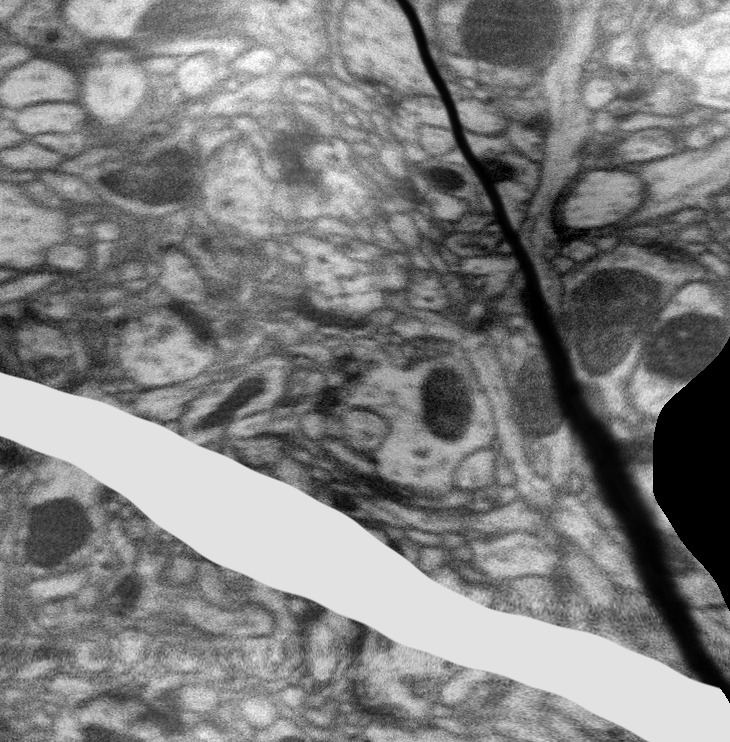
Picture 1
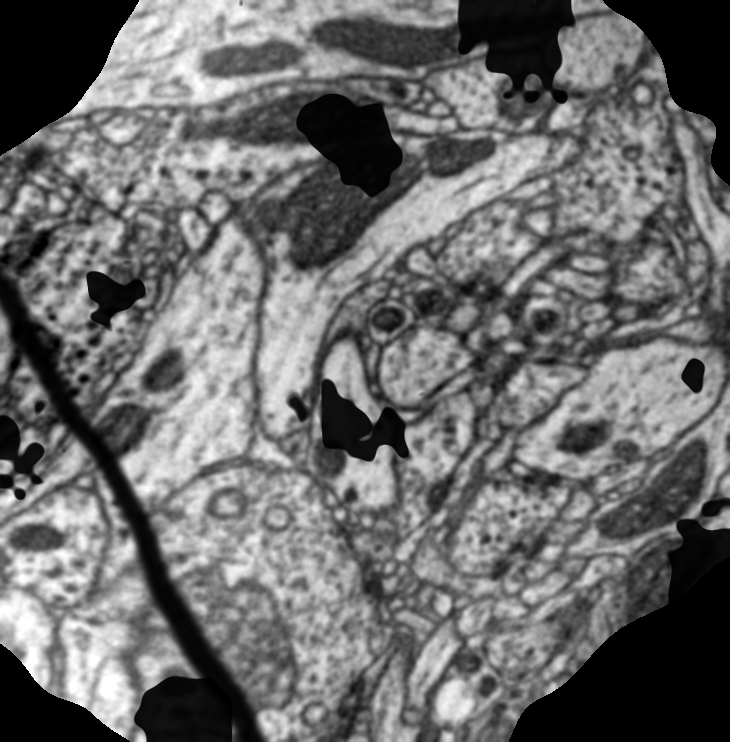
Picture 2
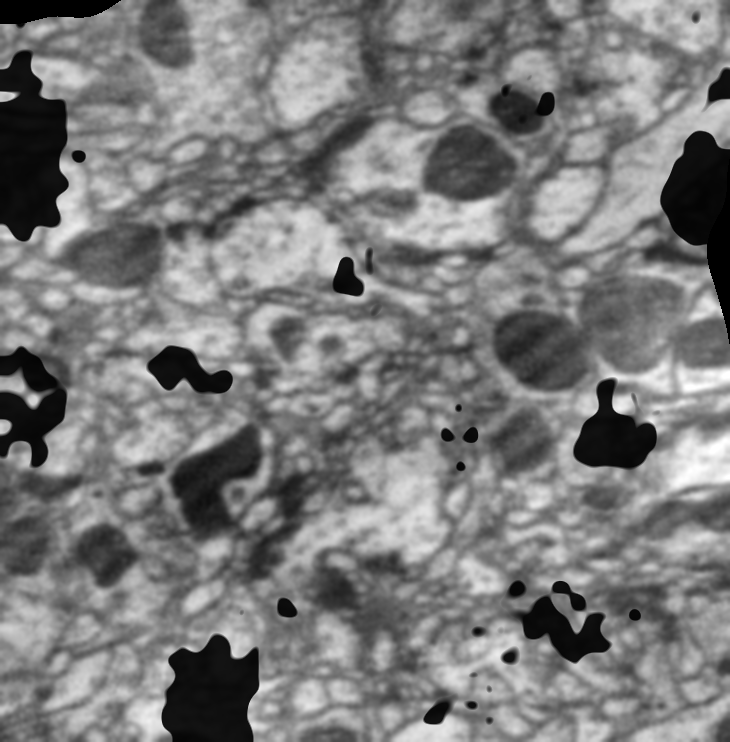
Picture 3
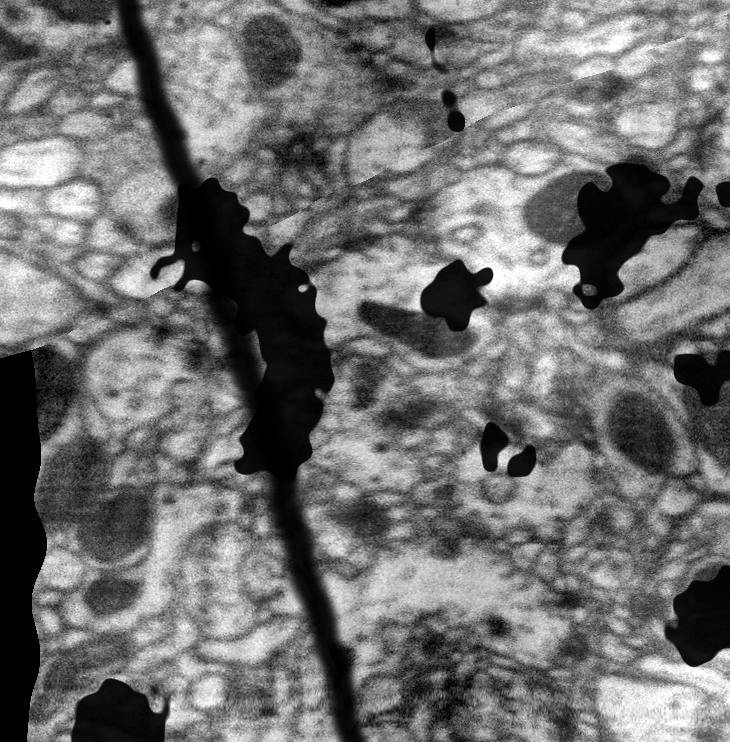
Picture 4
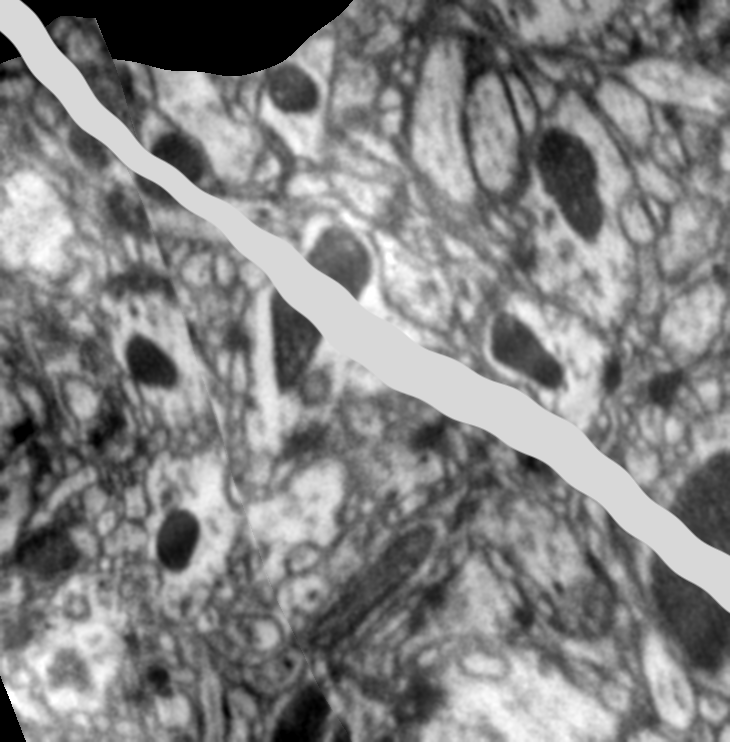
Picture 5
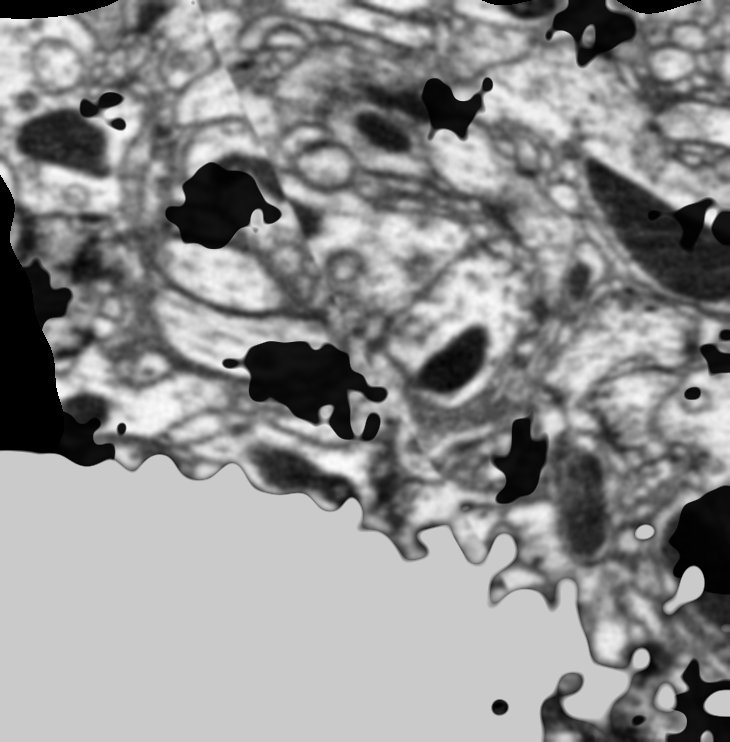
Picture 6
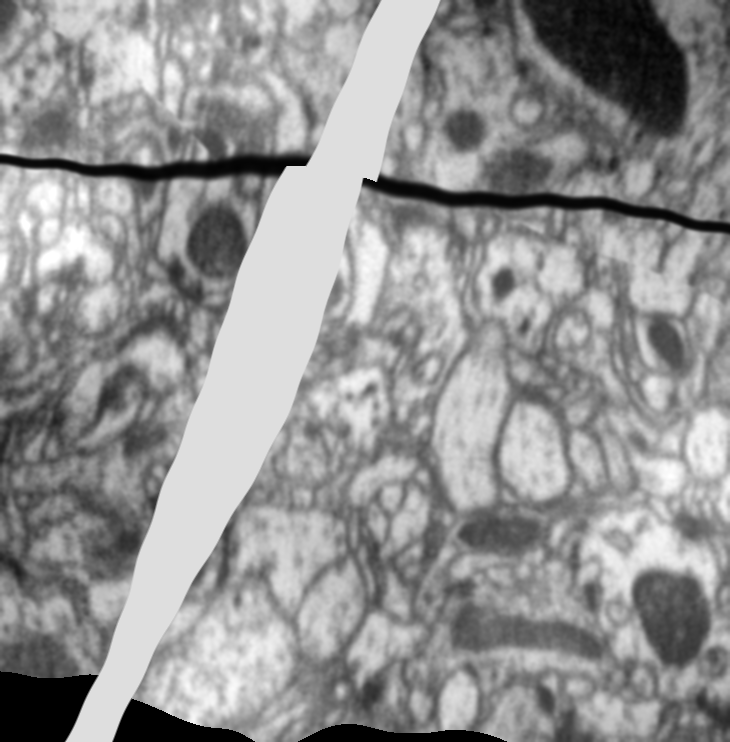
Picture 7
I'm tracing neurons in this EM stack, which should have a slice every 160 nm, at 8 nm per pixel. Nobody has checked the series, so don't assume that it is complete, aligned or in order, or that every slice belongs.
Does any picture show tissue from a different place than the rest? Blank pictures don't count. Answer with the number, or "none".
2

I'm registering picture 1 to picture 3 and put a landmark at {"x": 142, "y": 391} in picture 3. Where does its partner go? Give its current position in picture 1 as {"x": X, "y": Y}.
{"x": 155, "y": 309}

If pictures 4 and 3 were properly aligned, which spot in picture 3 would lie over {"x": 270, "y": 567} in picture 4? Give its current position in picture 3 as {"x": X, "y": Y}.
{"x": 167, "y": 563}

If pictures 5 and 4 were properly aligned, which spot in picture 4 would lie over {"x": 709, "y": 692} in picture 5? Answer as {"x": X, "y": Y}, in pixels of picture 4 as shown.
{"x": 103, "y": 243}

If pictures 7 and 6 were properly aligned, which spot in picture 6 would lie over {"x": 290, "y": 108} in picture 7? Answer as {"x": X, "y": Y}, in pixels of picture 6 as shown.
{"x": 594, "y": 444}

